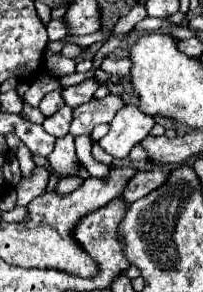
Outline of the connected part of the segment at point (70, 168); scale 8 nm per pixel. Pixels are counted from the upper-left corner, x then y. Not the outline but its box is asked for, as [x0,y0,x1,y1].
[49,136,89,178]

